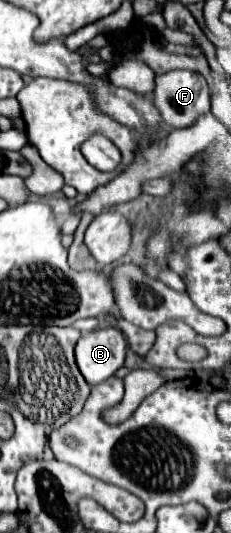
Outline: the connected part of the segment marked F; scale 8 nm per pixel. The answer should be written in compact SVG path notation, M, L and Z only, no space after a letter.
M170 70L166 74L156 76L156 88L154 88L154 104L160 108L162 118L172 128L186 128L194 124L194 120L210 110L210 88L202 74L192 70Z

